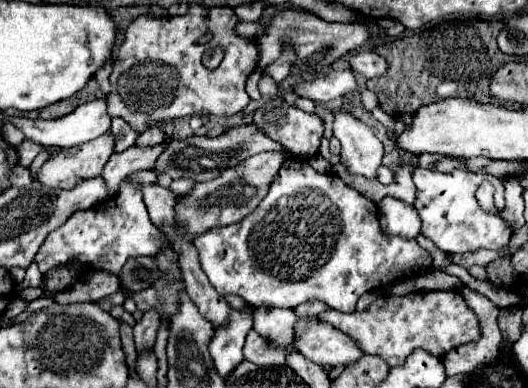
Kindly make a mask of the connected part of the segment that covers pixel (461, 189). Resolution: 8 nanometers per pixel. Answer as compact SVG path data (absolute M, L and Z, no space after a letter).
M416 168L414 184L418 188L418 194L416 194L414 208L422 218L422 234L430 238L440 250L448 254L456 254L456 252L464 254L464 252L476 252L480 248L500 250L500 246L508 244L512 236L508 224L500 216L486 214L476 202L476 190L484 180L494 184L496 208L504 208L504 184L490 174L474 174L464 170L442 174L428 168Z

